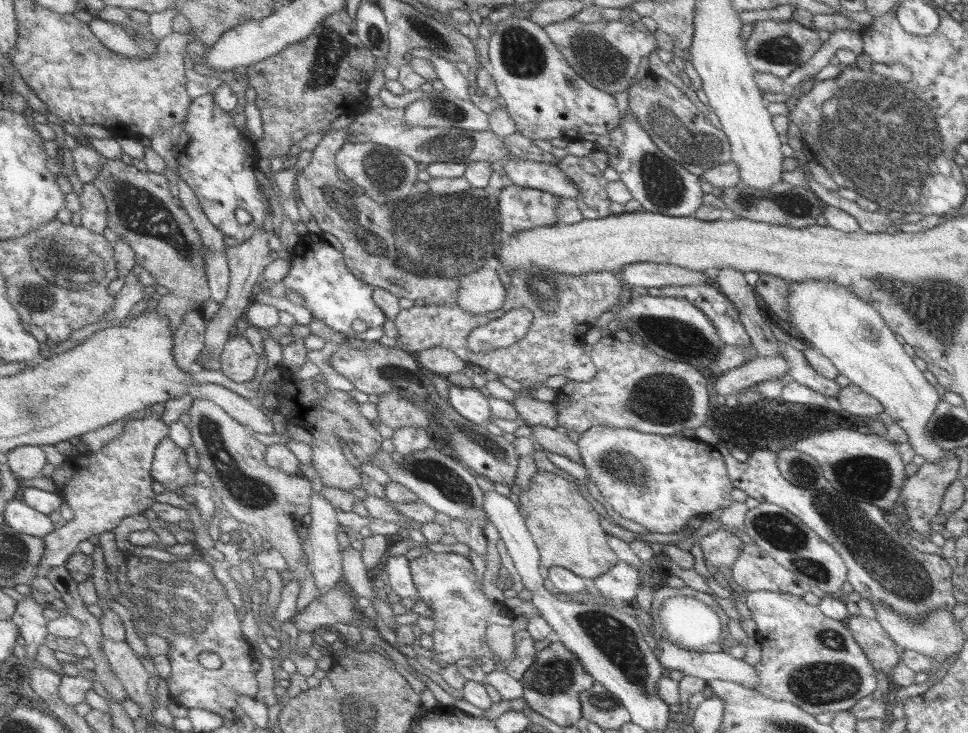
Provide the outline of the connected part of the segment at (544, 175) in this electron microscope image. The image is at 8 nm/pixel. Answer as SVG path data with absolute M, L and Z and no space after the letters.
M519 158L503 161L506 182L520 187L531 187L562 199L578 199L578 188L558 168L558 165L538 163Z

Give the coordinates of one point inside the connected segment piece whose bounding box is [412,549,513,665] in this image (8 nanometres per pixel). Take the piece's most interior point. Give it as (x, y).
(446, 581)

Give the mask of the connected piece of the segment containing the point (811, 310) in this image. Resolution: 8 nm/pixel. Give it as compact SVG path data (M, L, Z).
M788 282L788 314L789 322L798 330L798 334L804 338L805 343L822 356L830 359L830 362L838 369L839 374L846 376L851 384L863 390L866 394L876 398L884 407L886 414L909 436L908 443L928 462L939 461L946 450L940 448L927 433L927 426L936 405L941 401L936 388L928 383L924 374L905 351L903 344L896 340L896 333L890 330L881 314L876 312L865 300L852 292L848 292L844 286L838 286L834 282Z

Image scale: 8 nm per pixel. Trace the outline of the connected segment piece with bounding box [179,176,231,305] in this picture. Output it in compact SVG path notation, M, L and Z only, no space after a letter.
M181 176L179 188L181 190L179 197L183 201L184 209L188 210L196 228L203 236L203 244L206 245L206 248L204 248L207 250L206 270L208 272L208 282L210 282L213 292L213 299L222 305L228 298L231 284L231 267L228 264L228 254L226 254L226 250L230 246L226 244L226 233L222 232L206 216L194 188L187 184Z

